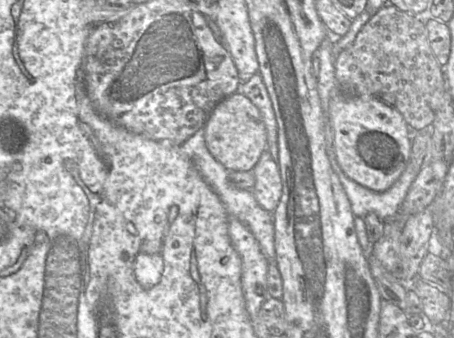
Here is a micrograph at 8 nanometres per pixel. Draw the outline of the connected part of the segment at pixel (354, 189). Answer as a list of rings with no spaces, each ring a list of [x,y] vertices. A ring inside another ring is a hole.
[[[409,164],[406,166],[405,170],[400,175],[398,180],[390,188],[382,192],[376,192],[353,181],[348,176],[346,176],[342,170],[341,172],[336,172],[333,166],[332,169],[337,174],[341,182],[341,185],[347,195],[353,215],[355,217],[364,218],[368,213],[372,212],[375,213],[380,220],[392,219],[397,216],[399,208],[412,182],[414,181],[416,175],[420,171],[420,169],[414,169],[413,164]]]

